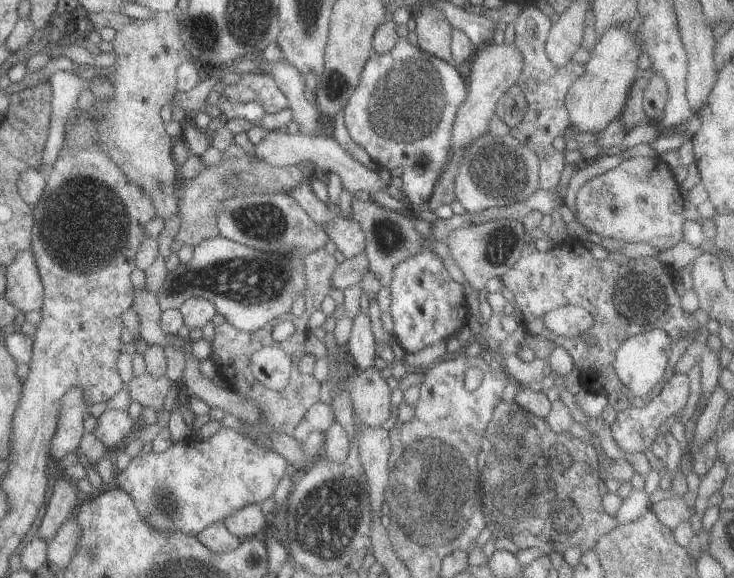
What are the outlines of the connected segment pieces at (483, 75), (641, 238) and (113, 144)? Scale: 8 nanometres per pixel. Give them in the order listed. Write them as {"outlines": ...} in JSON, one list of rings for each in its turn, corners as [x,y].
{"outlines":[[[[482,44],[471,57],[469,76],[465,78],[467,94],[457,108],[451,129],[450,152],[464,149],[488,132],[488,122],[495,112],[499,97],[516,84],[522,67],[522,56],[513,44]]],[[[655,154],[635,155],[623,159],[618,166],[585,181],[576,193],[569,198],[575,208],[574,220],[587,230],[595,232],[601,238],[610,238],[626,243],[647,243],[658,251],[667,250],[682,240],[682,226],[686,221],[683,216],[683,203],[675,183],[671,168]]],[[[174,11],[156,12],[146,19],[132,19],[129,23],[119,23],[115,27],[113,39],[110,40],[112,52],[115,55],[113,72],[106,75],[113,87],[109,98],[99,101],[95,99],[92,111],[75,109],[64,122],[64,138],[70,132],[71,120],[77,116],[91,118],[96,128],[96,146],[104,152],[117,168],[121,169],[125,180],[140,188],[140,191],[152,200],[154,217],[168,221],[178,212],[178,200],[173,196],[176,188],[178,166],[171,160],[171,139],[163,129],[163,121],[159,117],[159,110],[163,104],[171,103],[175,94],[176,68],[182,62],[190,59],[188,50],[180,37],[181,21]]]]}

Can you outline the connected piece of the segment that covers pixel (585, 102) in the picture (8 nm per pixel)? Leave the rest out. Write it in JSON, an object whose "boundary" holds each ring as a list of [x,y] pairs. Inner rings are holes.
{"boundary":[[[626,25],[608,28],[596,43],[584,64],[584,71],[567,89],[564,107],[568,112],[568,123],[578,132],[590,132],[597,136],[609,124],[619,118],[627,100],[629,87],[639,74],[636,58],[641,52],[633,35],[629,35]]]}

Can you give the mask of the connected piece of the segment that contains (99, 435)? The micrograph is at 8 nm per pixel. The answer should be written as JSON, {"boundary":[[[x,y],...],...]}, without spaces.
{"boundary":[[[107,408],[96,418],[95,428],[90,432],[106,448],[120,447],[133,423],[126,411]]]}

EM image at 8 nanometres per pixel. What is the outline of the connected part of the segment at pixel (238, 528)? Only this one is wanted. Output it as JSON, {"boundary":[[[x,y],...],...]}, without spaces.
{"boundary":[[[260,503],[245,505],[232,515],[225,517],[222,523],[225,528],[240,539],[257,536],[257,532],[265,526],[265,515],[261,513]]]}

